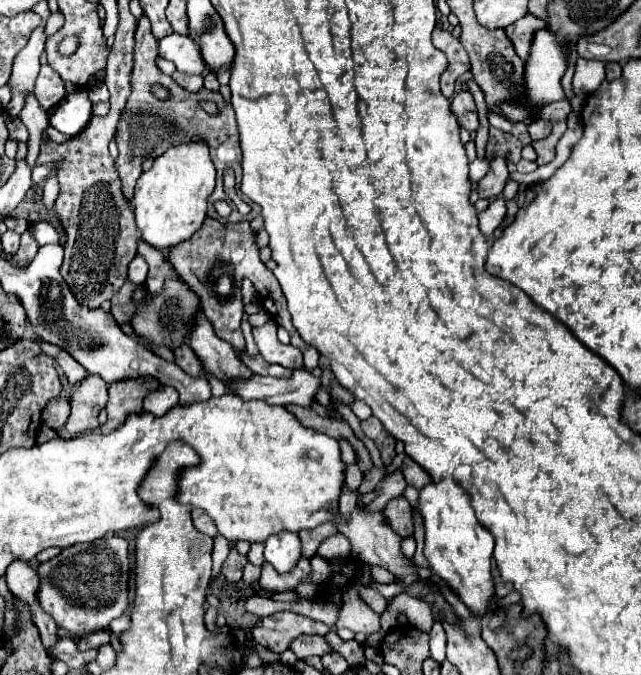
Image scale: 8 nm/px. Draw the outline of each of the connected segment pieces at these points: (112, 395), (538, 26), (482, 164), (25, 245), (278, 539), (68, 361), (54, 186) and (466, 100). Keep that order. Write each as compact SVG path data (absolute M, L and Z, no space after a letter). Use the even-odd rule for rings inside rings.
M141 378L141 380L127 380L109 386L109 402L107 402L107 422L103 424L101 432L109 434L123 424L129 414L143 412L143 396L149 390L159 388L159 380L155 378Z
M527 14L525 18L513 22L511 26L505 28L505 32L511 38L511 42L513 42L521 60L529 58L529 50L531 50L531 44L533 44L533 34L537 30L543 30L543 28L547 28L547 24L543 20L531 16L531 14Z
M485 158L485 160L473 160L471 164L469 164L469 180L471 182L479 182L485 174L487 174L487 170L489 170L489 160Z
M25 230L21 234L21 246L19 246L19 250L17 250L15 256L19 256L19 258L21 256L23 258L33 258L33 254L37 254L37 242L35 242L33 234L29 230Z
M271 534L265 540L265 560L275 566L275 570L289 572L301 558L301 542L297 534Z
M39 342L39 344L41 344L41 348L43 348L45 354L49 354L51 358L57 360L57 364L61 366L61 370L67 376L69 386L75 386L77 382L81 382L87 376L87 370L79 362L75 362L73 358L69 358L69 354L65 354L65 350L59 350L57 346L47 344L47 342Z
M49 176L43 186L42 201L46 210L50 210L59 193L59 183L56 176Z
M459 92L459 94L453 96L451 112L457 116L461 128L465 128L469 132L475 132L479 128L477 106L475 106L475 100L473 100L473 96L469 92Z

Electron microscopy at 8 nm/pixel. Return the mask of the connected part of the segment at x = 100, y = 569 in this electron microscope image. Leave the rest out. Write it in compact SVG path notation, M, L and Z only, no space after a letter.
M119 536L101 538L97 542L89 544L77 544L61 550L59 556L55 556L49 562L39 564L37 568L41 576L41 588L39 588L39 602L47 614L51 614L57 622L57 626L79 634L81 638L95 632L97 628L109 626L111 620L119 618L127 610L127 578L129 578L129 552L127 552L127 540Z

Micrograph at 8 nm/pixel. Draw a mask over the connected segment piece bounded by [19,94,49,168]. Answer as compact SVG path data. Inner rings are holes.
M33 94L27 98L23 112L19 114L21 122L27 126L29 132L29 152L27 152L27 164L33 168L35 158L39 156L39 146L41 146L41 132L49 126L49 113L45 111Z

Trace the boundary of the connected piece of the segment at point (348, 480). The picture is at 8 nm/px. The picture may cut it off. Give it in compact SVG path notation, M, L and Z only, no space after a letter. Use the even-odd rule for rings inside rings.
M346 464L344 475L346 486L352 491L358 490L363 480L363 473L359 467L357 465Z

